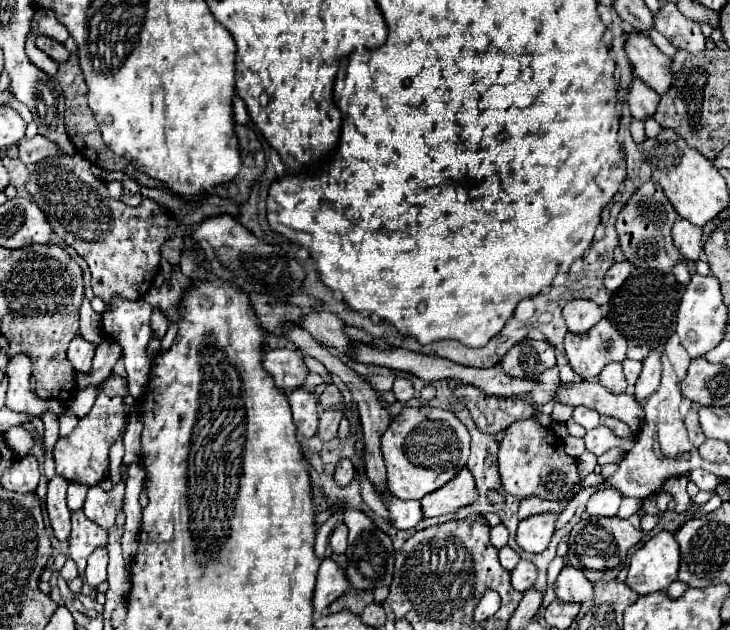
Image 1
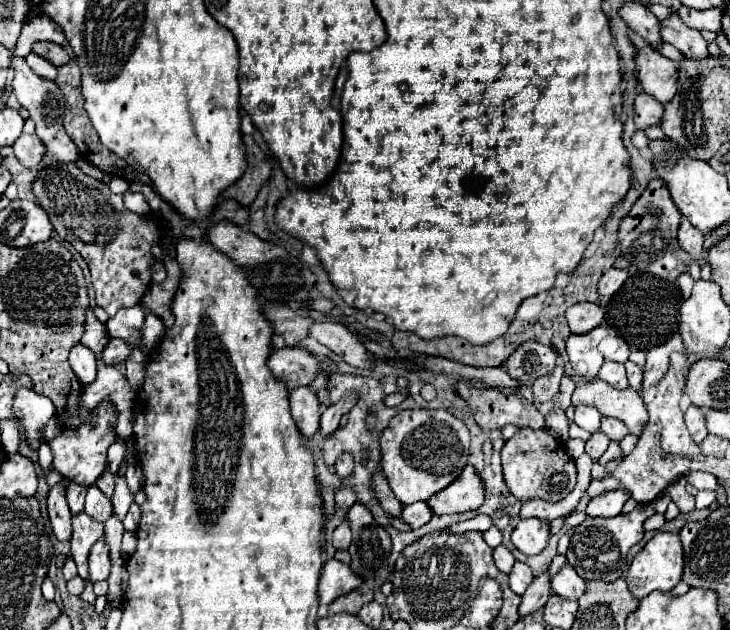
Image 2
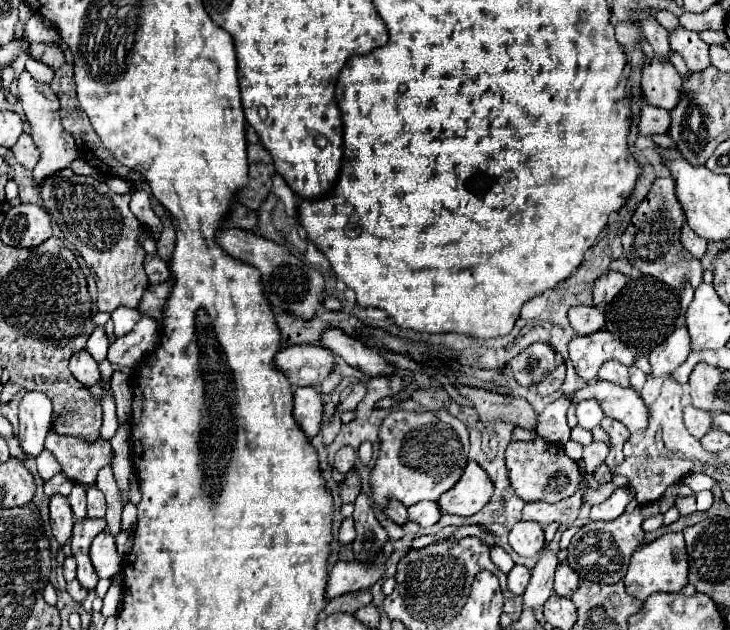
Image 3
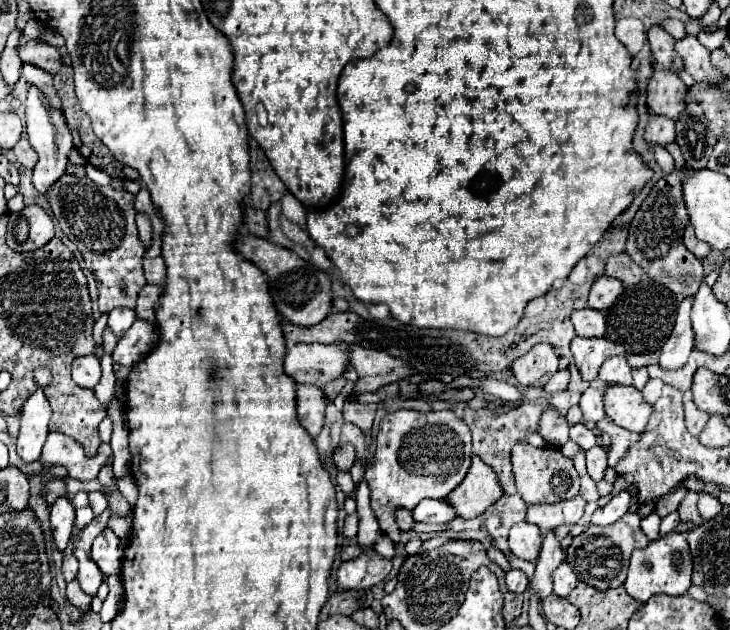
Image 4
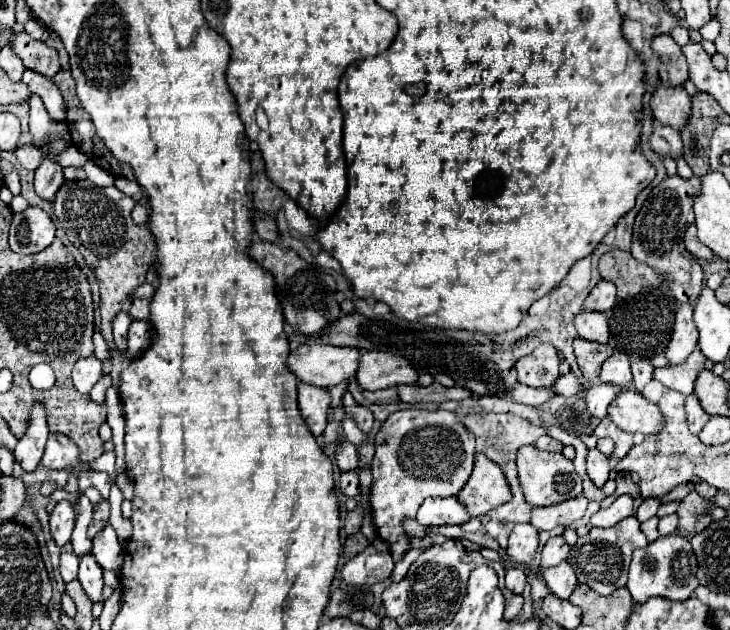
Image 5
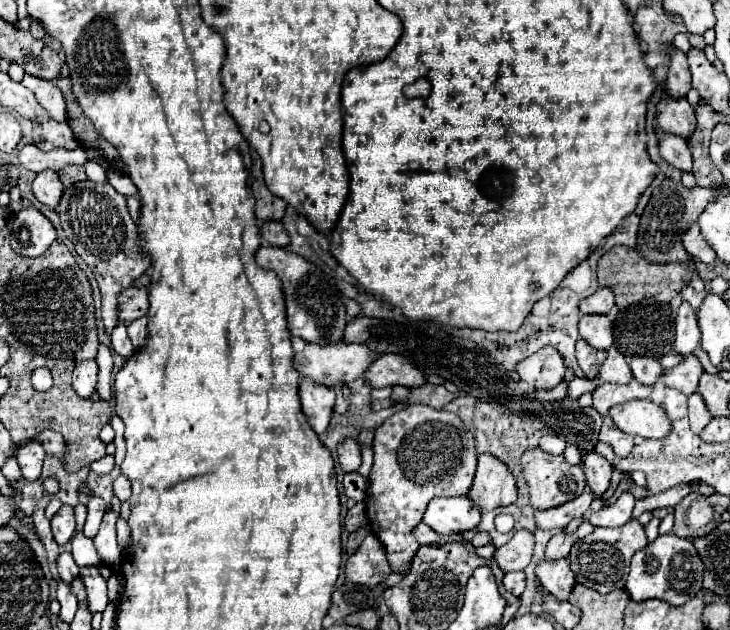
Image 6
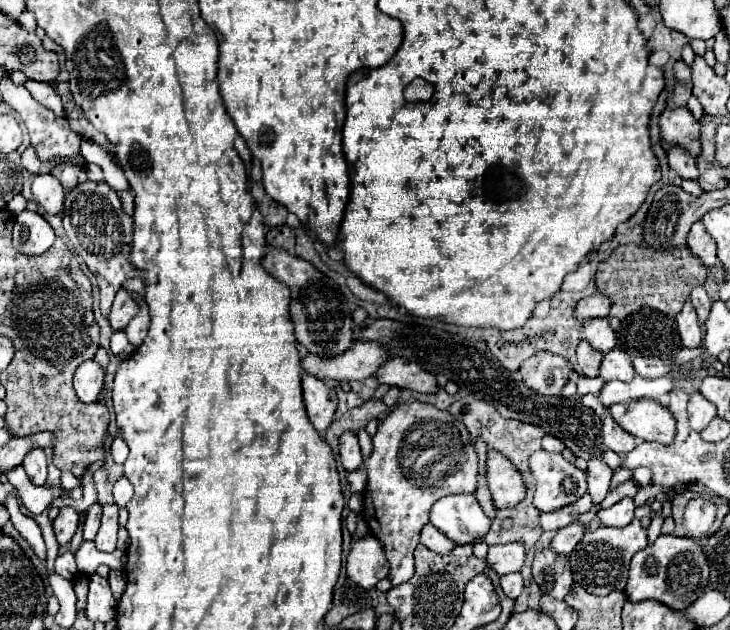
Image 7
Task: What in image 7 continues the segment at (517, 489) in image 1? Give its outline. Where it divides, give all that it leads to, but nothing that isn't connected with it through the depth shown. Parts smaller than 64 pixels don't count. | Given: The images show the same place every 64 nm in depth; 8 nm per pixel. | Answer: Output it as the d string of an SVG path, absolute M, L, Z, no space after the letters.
M538 450L530 458L530 468L532 468L532 476L536 480L534 506L540 512L554 512L558 508L564 508L564 506L576 502L578 498L582 498L586 494L586 474L582 470L578 470L574 464L570 464L568 460L564 460L562 454Z

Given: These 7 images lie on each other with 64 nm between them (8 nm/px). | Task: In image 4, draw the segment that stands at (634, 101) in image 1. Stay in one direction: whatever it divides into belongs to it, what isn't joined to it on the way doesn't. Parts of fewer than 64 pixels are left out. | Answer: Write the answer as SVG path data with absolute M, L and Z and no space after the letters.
M650 114L650 122L646 128L646 142L652 146L666 146L670 142L676 142L676 130L674 122L666 116Z

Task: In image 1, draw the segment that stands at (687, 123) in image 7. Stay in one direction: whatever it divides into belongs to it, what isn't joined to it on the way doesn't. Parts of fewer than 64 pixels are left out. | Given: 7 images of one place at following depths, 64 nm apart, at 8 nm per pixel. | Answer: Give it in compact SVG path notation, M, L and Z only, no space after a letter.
M646 34L628 36L626 54L634 66L634 76L664 96L672 86L672 60L664 56Z

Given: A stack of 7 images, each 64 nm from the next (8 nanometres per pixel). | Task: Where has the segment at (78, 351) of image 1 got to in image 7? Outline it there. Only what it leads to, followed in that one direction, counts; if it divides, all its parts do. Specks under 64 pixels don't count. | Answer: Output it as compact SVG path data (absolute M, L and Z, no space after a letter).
M94 360L80 364L80 368L74 374L76 396L86 404L98 402L98 394L102 392L102 388L104 388L104 368L100 368Z

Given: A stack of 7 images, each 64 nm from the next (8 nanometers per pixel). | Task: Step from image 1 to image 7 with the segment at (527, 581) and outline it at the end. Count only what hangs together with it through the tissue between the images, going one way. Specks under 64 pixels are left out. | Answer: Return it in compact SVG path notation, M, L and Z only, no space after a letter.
M506 574L500 578L500 588L508 598L516 600L524 590L524 580L520 574Z

